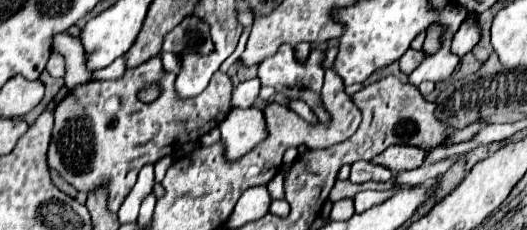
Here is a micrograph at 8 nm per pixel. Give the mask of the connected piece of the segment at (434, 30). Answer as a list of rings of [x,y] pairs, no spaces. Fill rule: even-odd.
[[[430,25],[422,49],[432,55],[432,53],[436,53],[440,47],[442,47],[442,29],[438,29],[438,25]]]

